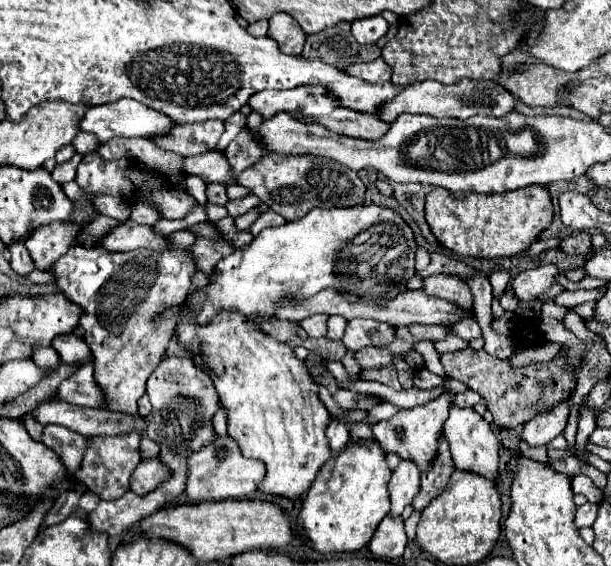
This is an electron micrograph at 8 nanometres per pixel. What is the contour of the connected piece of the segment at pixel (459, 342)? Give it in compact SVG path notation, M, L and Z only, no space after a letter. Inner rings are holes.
M453 324L445 326L448 328L449 335L444 340L434 343L434 347L438 353L455 352L469 346L468 342L454 334L454 328L452 328Z

